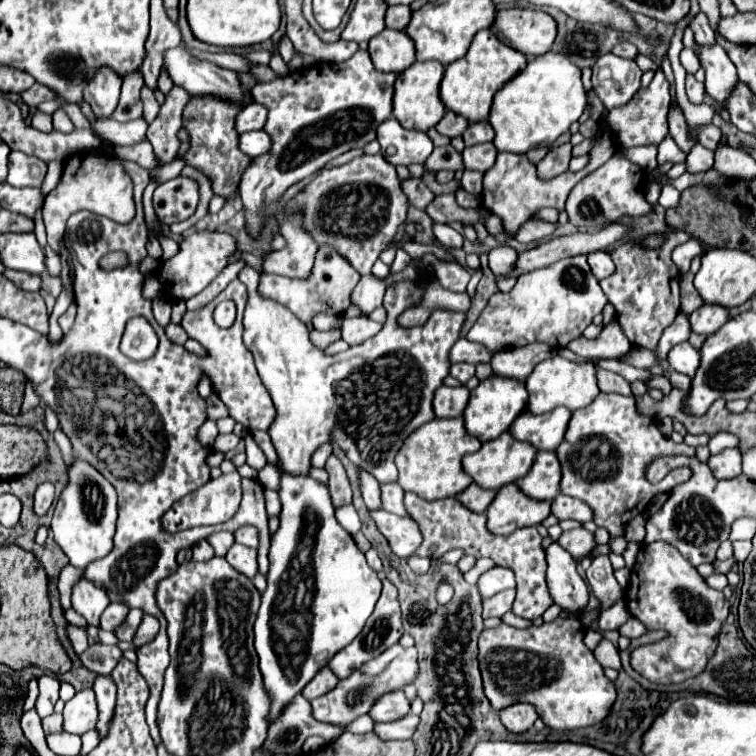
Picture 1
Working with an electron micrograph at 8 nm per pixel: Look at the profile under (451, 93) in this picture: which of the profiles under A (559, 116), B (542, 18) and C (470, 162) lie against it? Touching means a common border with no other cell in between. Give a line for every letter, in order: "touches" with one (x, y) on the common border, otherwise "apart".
A: touches (502, 86)
B: touches (508, 44)
C: apart

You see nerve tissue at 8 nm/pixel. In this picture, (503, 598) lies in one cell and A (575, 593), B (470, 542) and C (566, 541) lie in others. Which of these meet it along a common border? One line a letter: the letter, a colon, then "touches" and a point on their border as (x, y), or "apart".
A: apart
B: touches (514, 599)
C: apart

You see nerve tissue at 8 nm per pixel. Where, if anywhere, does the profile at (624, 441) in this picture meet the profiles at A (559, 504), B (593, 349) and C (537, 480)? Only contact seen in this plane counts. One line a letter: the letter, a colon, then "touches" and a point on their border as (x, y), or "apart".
A: touches (581, 501)
B: apart
C: touches (560, 470)

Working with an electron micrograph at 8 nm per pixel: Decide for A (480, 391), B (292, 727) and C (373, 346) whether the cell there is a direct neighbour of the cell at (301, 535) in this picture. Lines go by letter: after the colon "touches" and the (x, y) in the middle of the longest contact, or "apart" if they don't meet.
A: apart
B: touches (285, 706)
C: touches (294, 476)

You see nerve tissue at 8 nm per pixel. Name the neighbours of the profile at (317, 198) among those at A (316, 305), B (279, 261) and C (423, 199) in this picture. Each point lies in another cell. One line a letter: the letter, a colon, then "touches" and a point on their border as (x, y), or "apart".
A: touches (343, 257)
B: touches (305, 230)
C: touches (403, 192)

